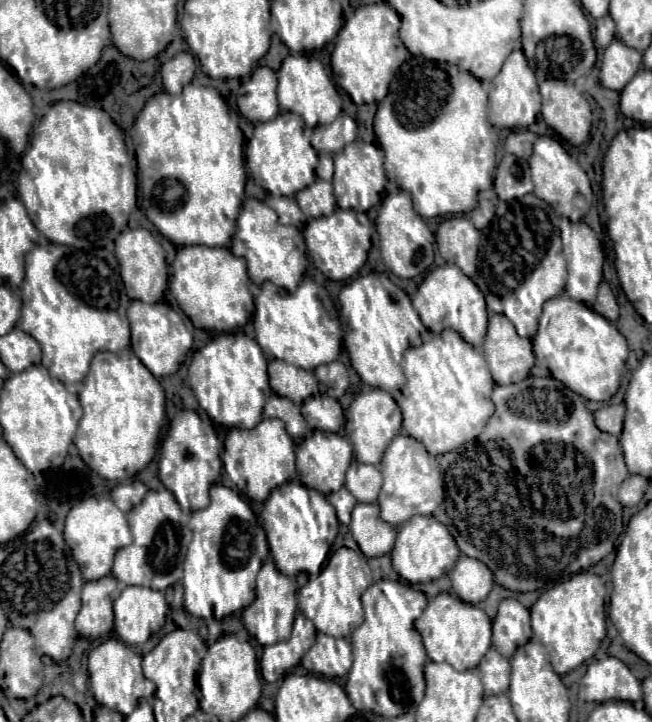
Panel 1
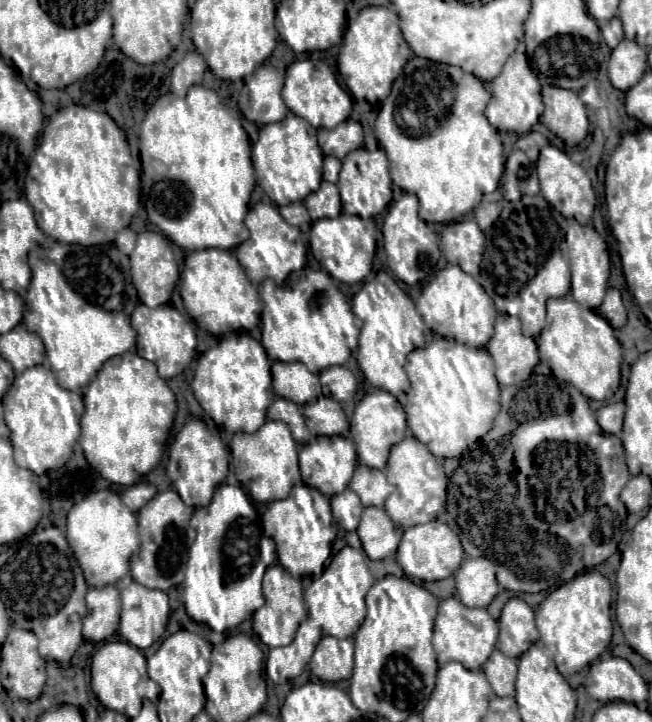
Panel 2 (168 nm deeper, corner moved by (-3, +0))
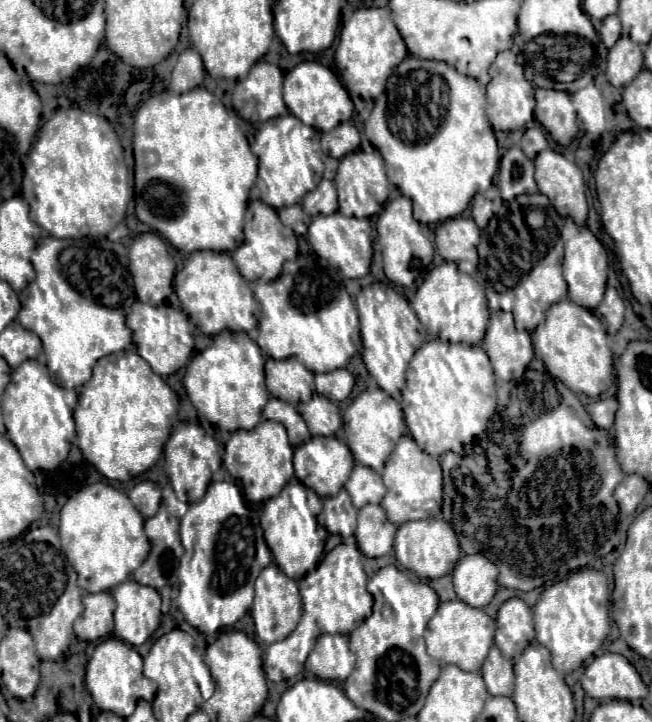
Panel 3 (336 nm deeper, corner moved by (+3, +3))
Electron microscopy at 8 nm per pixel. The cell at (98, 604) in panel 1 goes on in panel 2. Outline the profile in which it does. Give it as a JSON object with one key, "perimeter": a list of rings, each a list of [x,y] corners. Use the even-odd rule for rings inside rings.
{"perimeter":[[[105,585],[103,589],[91,587],[87,591],[87,615],[81,619],[83,637],[87,641],[105,641],[117,631],[117,619],[121,613],[119,589]]]}

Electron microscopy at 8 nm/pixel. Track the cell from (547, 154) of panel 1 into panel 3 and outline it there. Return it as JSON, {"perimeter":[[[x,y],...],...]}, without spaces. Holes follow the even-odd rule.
{"perimeter":[[[551,148],[543,150],[535,158],[535,182],[539,186],[539,192],[545,194],[555,210],[565,218],[573,218],[577,226],[583,226],[587,220],[587,198],[585,198],[585,182],[581,176],[581,170],[575,162],[569,162],[565,156],[553,152]]]}

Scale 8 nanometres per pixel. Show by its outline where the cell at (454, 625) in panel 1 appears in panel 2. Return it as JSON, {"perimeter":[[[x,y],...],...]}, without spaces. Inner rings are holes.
{"perimeter":[[[457,597],[443,599],[437,609],[435,631],[433,631],[433,649],[439,665],[449,661],[459,661],[467,669],[481,669],[489,659],[497,643],[497,621],[487,613],[487,609],[471,609],[463,605]]]}

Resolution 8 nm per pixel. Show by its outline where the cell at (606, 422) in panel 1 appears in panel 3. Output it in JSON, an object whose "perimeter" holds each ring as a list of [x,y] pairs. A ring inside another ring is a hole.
{"perimeter":[[[605,398],[605,400],[591,402],[591,404],[587,406],[587,412],[589,412],[591,420],[593,420],[599,428],[609,430],[609,428],[613,426],[613,418],[615,418],[615,412],[617,412],[617,400],[615,400],[615,398]]]}

